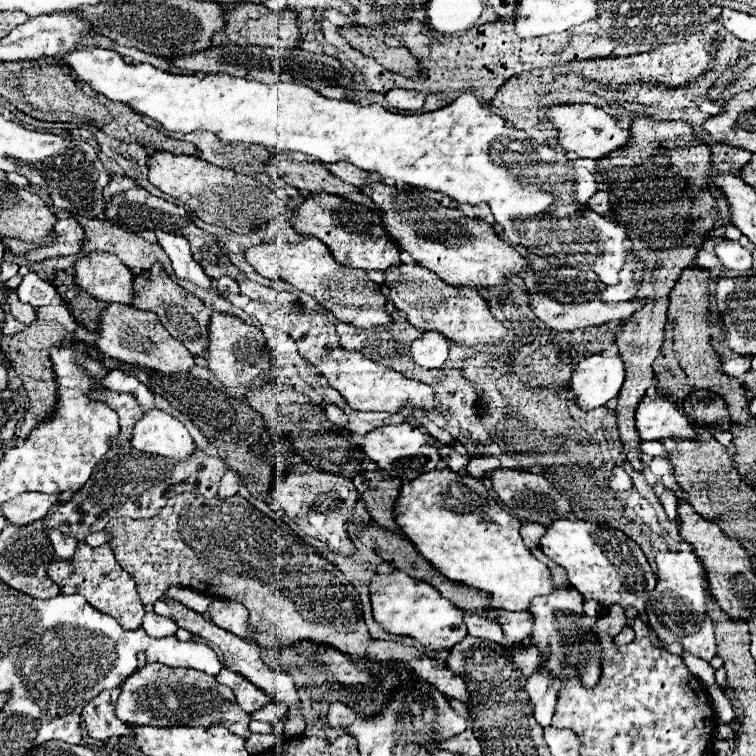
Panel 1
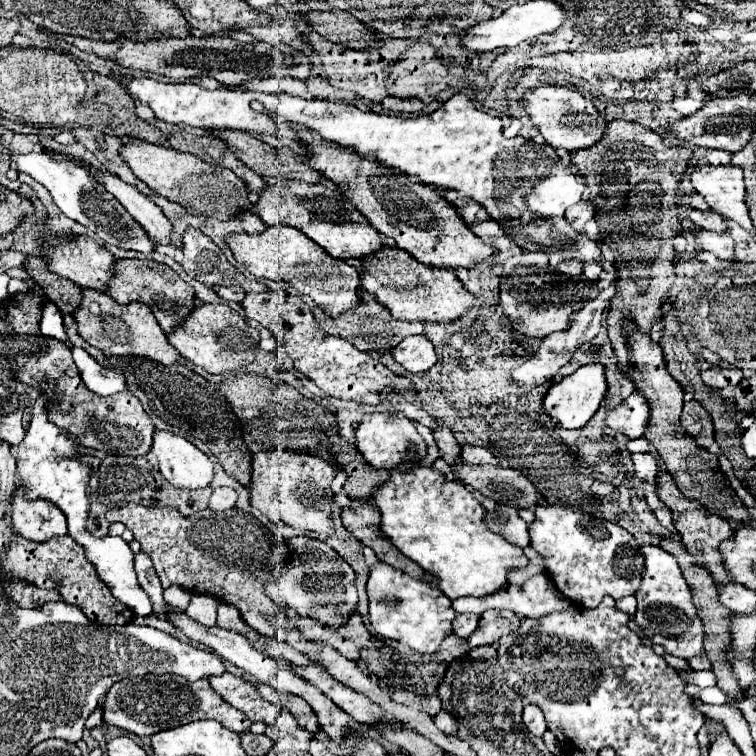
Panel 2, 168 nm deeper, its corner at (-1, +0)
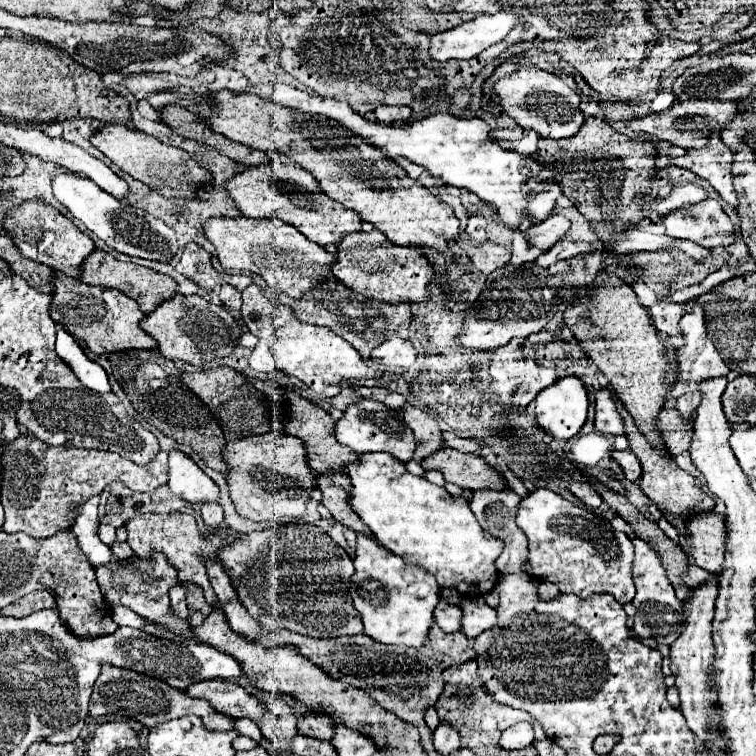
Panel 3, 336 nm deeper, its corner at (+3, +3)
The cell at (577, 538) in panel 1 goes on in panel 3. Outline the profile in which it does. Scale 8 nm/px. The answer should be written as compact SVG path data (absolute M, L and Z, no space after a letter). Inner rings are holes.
M535 489L521 499L517 509L517 525L527 535L529 543L523 571L537 581L551 581L561 593L573 593L579 597L607 591L619 603L633 601L633 545L631 539L625 533L615 531L605 517L573 505L549 489Z

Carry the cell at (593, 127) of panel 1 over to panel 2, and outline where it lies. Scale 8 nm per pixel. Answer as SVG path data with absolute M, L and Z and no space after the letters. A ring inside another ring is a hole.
M541 86L525 96L525 110L531 116L533 124L539 128L543 138L553 148L565 148L565 150L585 150L595 146L607 128L607 122L599 116L597 108L591 104L591 100L583 98L579 92L569 88L557 88L557 86Z

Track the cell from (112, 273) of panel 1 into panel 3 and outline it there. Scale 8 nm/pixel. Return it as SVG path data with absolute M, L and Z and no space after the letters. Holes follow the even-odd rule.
M41 199L23 201L21 205L7 209L5 219L3 219L3 229L7 237L11 237L11 241L15 243L15 247L19 249L23 257L39 261L69 277L79 277L83 259L91 251L95 251L95 245L89 235L81 233L63 213L59 213L55 207L51 207L49 203Z

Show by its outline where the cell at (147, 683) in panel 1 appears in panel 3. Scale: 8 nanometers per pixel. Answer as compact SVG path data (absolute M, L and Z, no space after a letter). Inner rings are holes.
M103 665L103 669L95 681L91 701L89 701L89 715L93 715L93 717L121 715L121 717L137 719L145 727L153 727L157 723L177 719L183 715L191 715L191 713L203 719L203 725L207 727L207 731L229 731L235 723L235 719L213 711L211 705L203 699L191 699L185 691L179 691L179 689L167 685L165 681L159 681L155 677L143 675L143 673L137 673L131 669L115 667L115 665Z

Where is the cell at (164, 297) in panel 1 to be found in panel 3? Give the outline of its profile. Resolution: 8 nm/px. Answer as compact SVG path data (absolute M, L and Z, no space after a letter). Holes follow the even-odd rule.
M95 249L85 261L83 261L83 269L81 269L81 277L79 277L83 283L87 285L103 285L103 287L111 287L111 289L117 289L121 293L125 293L127 297L135 299L139 309L149 315L155 305L167 301L171 295L177 293L177 283L163 275L163 273L157 273L157 271L151 271L147 267L141 267L141 265L135 265L131 261L123 263L123 261L117 261L113 255L101 251L101 249Z

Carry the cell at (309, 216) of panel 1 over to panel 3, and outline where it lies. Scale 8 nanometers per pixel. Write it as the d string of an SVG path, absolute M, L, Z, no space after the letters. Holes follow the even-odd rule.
M273 159L269 163L261 163L255 167L243 167L235 177L231 177L225 185L225 191L231 195L239 213L245 217L275 217L289 225L293 225L299 233L303 233L309 241L325 247L337 243L345 233L353 233L361 229L361 219L355 211L341 207L337 201L327 197L315 177L301 169L297 163Z

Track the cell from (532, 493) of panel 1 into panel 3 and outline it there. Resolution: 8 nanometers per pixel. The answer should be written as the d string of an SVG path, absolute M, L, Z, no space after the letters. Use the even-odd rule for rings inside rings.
M441 447L421 461L423 469L441 471L447 483L455 483L461 489L503 489L505 481L501 473L497 473L485 459L477 455L459 453L451 447Z

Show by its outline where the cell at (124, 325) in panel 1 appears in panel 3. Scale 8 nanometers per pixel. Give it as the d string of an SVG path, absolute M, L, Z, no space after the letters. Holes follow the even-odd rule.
M55 273L51 283L55 287L51 295L51 305L49 305L51 319L63 325L63 329L71 333L75 339L83 339L89 351L103 355L103 353L115 353L125 349L155 349L157 347L157 341L153 341L153 337L149 337L139 327L143 313L139 311L139 305L131 297L115 289L85 285L79 279L67 277L63 273Z

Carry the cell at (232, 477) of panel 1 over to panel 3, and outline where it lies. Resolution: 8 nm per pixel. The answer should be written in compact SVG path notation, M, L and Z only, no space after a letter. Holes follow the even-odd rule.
M205 503L201 507L201 517L203 517L203 523L211 529L217 529L219 523L223 521L223 507L217 505L217 503Z

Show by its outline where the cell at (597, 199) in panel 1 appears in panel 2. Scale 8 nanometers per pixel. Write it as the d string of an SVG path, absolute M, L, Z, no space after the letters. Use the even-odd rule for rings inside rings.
M581 200L579 204L575 204L567 210L567 220L573 224L575 230L583 230L585 222L589 222L593 218L595 218L595 206L589 200Z

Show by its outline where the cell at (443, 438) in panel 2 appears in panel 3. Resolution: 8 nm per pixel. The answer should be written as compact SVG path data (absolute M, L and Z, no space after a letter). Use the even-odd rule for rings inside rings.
M405 403L401 409L403 409L403 419L413 429L413 435L417 441L415 458L406 463L406 468L409 473L423 477L424 469L421 467L421 459L427 457L429 453L435 453L437 447L443 447L443 437L441 437L437 421L431 415L427 415L425 411L409 403Z

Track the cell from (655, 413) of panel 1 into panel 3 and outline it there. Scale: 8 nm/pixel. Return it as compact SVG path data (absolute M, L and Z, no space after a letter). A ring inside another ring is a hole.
M599 389L595 395L595 431L621 435L623 419L615 407L611 389Z

